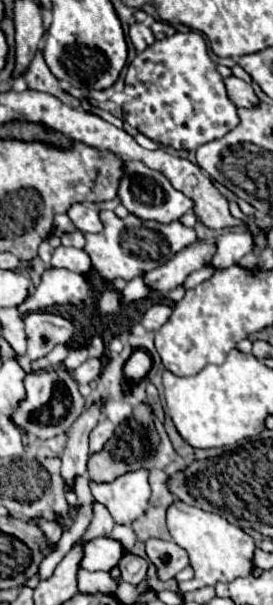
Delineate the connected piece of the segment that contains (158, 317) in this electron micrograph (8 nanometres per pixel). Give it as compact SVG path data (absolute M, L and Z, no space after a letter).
M155 304L155 306L151 306L151 308L145 312L141 324L143 324L147 330L157 330L157 328L161 328L161 326L165 324L165 320L169 318L169 314L171 314L171 308L169 308L169 306L165 306L165 304Z

